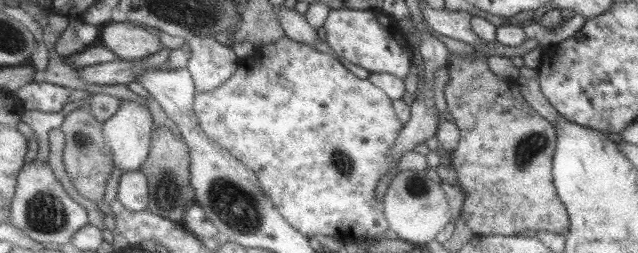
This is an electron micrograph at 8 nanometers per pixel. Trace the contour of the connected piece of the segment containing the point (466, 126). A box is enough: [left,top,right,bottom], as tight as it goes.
[443,52,569,236]

